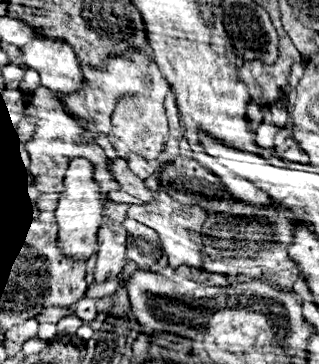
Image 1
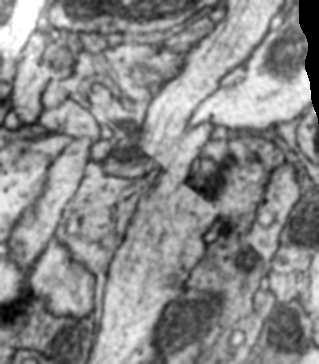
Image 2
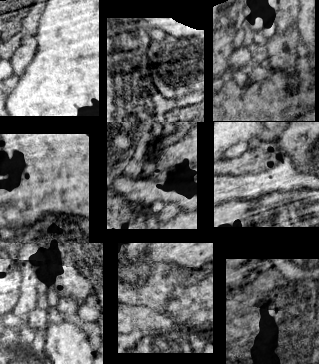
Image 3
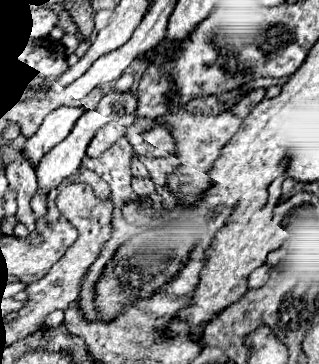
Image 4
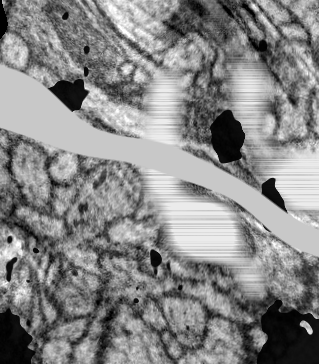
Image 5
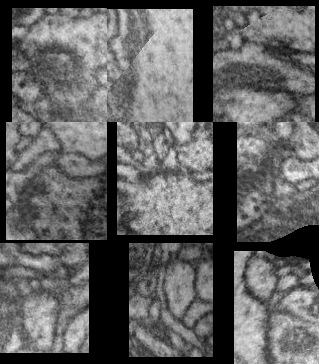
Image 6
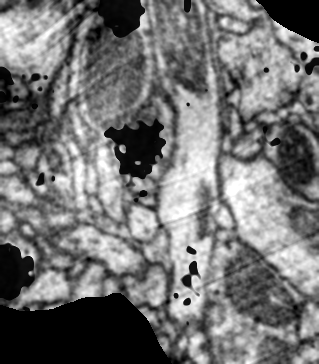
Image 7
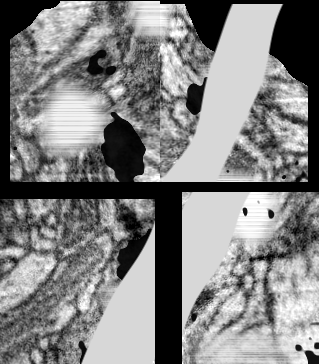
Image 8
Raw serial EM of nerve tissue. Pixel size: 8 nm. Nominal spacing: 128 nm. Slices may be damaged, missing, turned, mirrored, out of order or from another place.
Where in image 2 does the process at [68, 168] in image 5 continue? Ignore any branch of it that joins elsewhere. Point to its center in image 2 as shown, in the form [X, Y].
[103, 148]

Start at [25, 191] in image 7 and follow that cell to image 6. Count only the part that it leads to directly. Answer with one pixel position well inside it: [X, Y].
[259, 275]

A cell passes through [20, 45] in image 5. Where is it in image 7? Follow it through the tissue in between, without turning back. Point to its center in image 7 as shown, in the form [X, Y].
[198, 352]

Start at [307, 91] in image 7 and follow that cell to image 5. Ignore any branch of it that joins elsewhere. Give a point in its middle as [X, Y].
[291, 30]

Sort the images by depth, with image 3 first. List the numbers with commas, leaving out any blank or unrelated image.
3, 6, 8, 5, 7, 1, 2, 4

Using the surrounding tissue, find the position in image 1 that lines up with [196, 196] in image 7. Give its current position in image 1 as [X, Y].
[184, 126]

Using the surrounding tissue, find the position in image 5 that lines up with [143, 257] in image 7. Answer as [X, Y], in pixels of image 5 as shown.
[39, 174]

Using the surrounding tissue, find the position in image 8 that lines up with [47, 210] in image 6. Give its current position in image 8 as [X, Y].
[115, 206]

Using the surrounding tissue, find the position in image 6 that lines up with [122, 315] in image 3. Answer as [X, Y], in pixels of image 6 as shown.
[146, 279]

